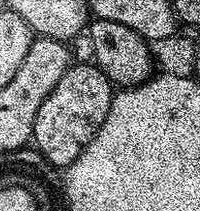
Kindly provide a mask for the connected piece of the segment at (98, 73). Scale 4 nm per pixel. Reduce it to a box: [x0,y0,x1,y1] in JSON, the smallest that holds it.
[33,62,115,168]

